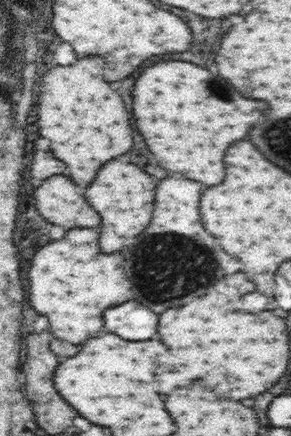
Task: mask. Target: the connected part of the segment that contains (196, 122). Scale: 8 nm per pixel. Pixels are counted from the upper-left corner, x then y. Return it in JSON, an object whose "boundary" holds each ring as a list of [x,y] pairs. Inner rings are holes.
{"boundary":[[[161,61],[151,67],[147,67],[135,81],[133,87],[133,117],[135,123],[149,147],[149,151],[155,155],[159,165],[167,171],[185,171],[189,179],[205,183],[209,187],[219,185],[225,177],[225,167],[223,167],[223,157],[225,149],[233,143],[239,141],[247,135],[247,131],[255,123],[263,123],[265,115],[261,113],[261,107],[265,103],[245,99],[235,91],[225,79],[219,75],[211,75],[207,69],[187,63],[187,61]]]}

